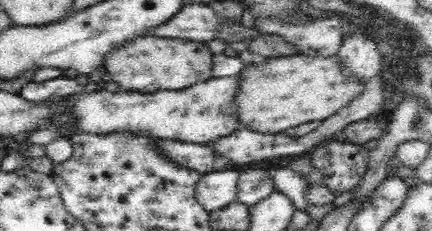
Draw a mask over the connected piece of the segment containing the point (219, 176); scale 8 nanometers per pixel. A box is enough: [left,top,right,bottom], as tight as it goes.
[193,169,240,212]

